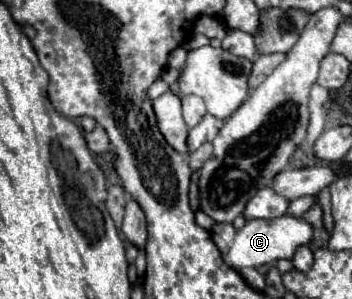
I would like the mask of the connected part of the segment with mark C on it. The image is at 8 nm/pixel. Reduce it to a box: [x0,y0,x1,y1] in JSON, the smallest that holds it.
[223,214,313,270]

